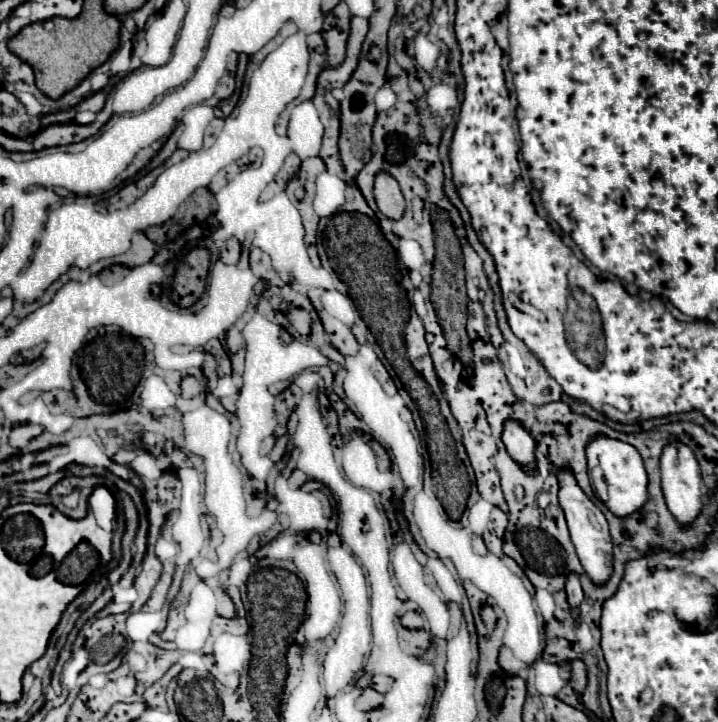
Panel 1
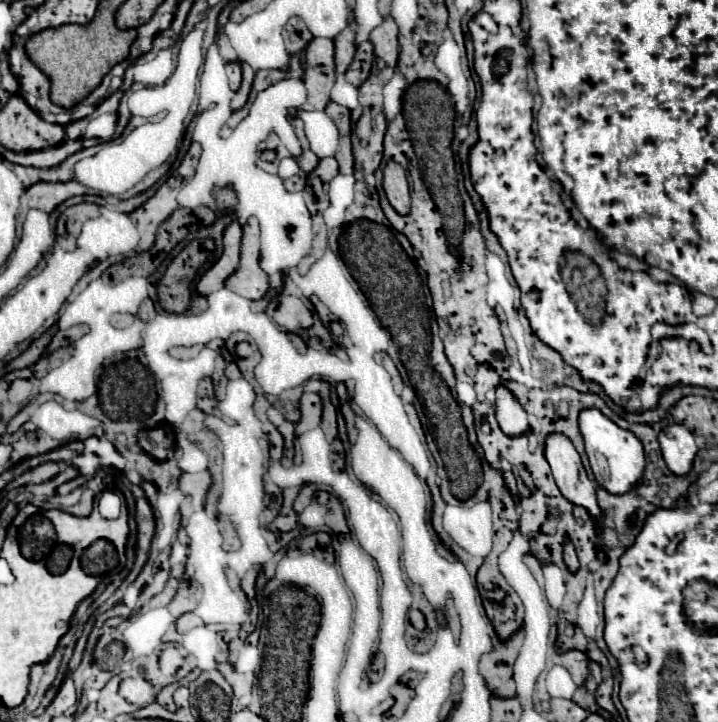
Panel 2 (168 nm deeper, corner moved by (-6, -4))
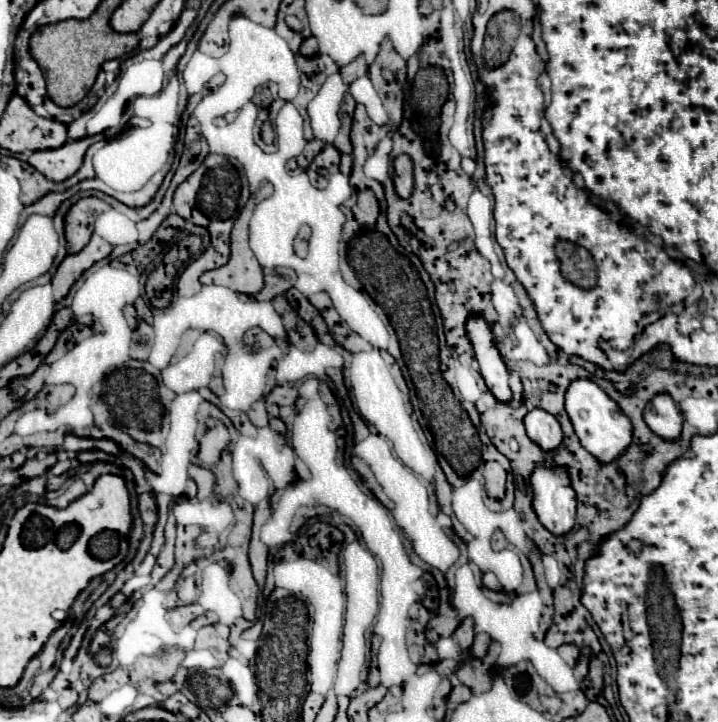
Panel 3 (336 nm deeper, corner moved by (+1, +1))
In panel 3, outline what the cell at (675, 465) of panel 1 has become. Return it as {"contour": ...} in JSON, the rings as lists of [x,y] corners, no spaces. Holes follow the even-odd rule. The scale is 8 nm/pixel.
{"contour":[[[657,393],[643,411],[645,423],[663,439],[679,439],[683,415],[669,393]]]}

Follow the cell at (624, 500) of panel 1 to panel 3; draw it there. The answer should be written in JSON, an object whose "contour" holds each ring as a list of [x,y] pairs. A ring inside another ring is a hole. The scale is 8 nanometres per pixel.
{"contour":[[[575,379],[571,381],[565,395],[565,411],[571,417],[575,433],[581,445],[599,461],[611,461],[611,457],[619,457],[623,449],[631,443],[631,421],[619,409],[619,405],[591,379]]]}

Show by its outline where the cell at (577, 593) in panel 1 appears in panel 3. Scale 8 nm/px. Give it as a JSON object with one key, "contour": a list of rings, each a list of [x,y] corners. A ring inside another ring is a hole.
{"contour":[[[537,465],[531,473],[533,511],[553,535],[569,533],[575,525],[577,497],[567,467]]]}

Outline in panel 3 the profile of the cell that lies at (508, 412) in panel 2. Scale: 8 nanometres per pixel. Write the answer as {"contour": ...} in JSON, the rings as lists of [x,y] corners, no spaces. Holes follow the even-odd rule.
{"contour":[[[473,313],[467,319],[465,329],[467,329],[467,337],[473,345],[473,351],[479,361],[481,375],[483,375],[487,387],[495,393],[495,397],[499,397],[499,401],[511,401],[511,389],[507,385],[509,371],[505,367],[505,361],[503,361],[499,349],[495,347],[495,337],[491,331],[491,325],[487,323],[487,319],[481,313]]]}

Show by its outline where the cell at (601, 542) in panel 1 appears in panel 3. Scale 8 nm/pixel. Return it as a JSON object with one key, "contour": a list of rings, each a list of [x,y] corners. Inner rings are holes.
{"contour":[[[531,409],[525,417],[523,417],[523,423],[525,423],[525,431],[527,435],[545,451],[551,451],[551,449],[557,449],[563,441],[563,433],[561,433],[561,425],[559,421],[547,413],[545,409]]]}

